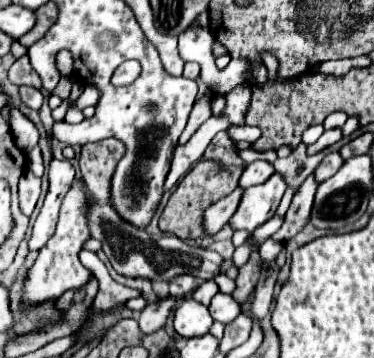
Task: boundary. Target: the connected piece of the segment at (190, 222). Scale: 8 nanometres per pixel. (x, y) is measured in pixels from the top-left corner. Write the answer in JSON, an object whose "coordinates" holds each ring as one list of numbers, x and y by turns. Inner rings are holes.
{"coordinates":[[196,163,188,175,184,175,184,179,176,185,176,191,172,191,162,215,160,215,160,229,164,233,172,233,180,239,198,239,204,235,204,211,220,201,222,197,226,197,228,193,232,193,238,185,242,169,240,167,228,167,228,169,220,169,214,163]]}

